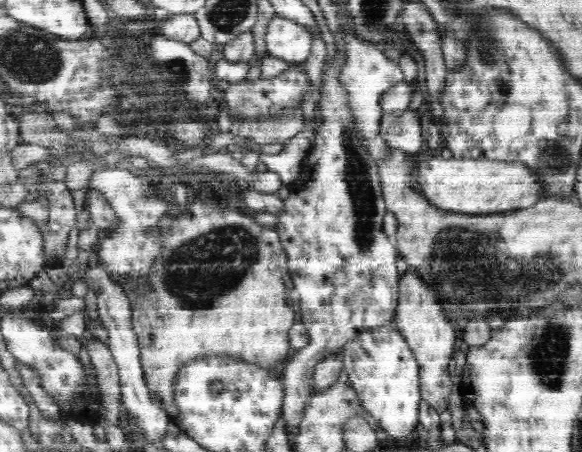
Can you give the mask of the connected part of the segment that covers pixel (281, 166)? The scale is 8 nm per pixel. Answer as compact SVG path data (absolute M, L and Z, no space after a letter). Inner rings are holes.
M319 108L316 109L315 119L304 125L296 136L282 143L284 149L279 154L261 154L259 163L264 164L267 170L272 170L280 176L284 185L293 183L300 174L300 167L316 140L316 132L322 123Z

